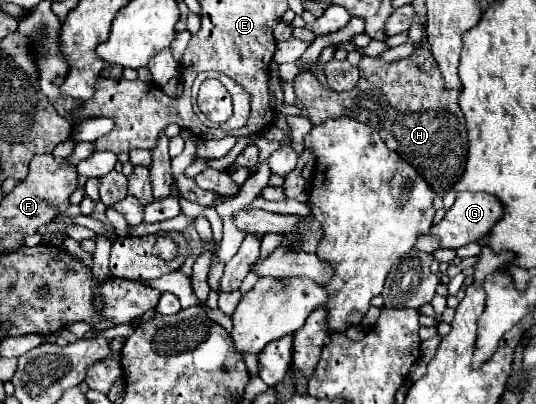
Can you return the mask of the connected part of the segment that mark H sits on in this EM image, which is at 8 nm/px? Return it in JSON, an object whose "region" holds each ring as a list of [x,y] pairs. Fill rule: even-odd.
{"region":[[[419,47],[413,55],[395,63],[365,55],[359,67],[361,81],[345,93],[325,91],[309,71],[301,71],[293,79],[295,95],[305,105],[309,121],[315,125],[325,123],[331,117],[351,115],[353,119],[367,123],[379,131],[389,149],[409,161],[417,173],[427,179],[427,185],[435,195],[443,197],[463,177],[469,153],[465,117],[457,103],[459,91],[447,91],[443,87],[439,67],[427,47]]]}

